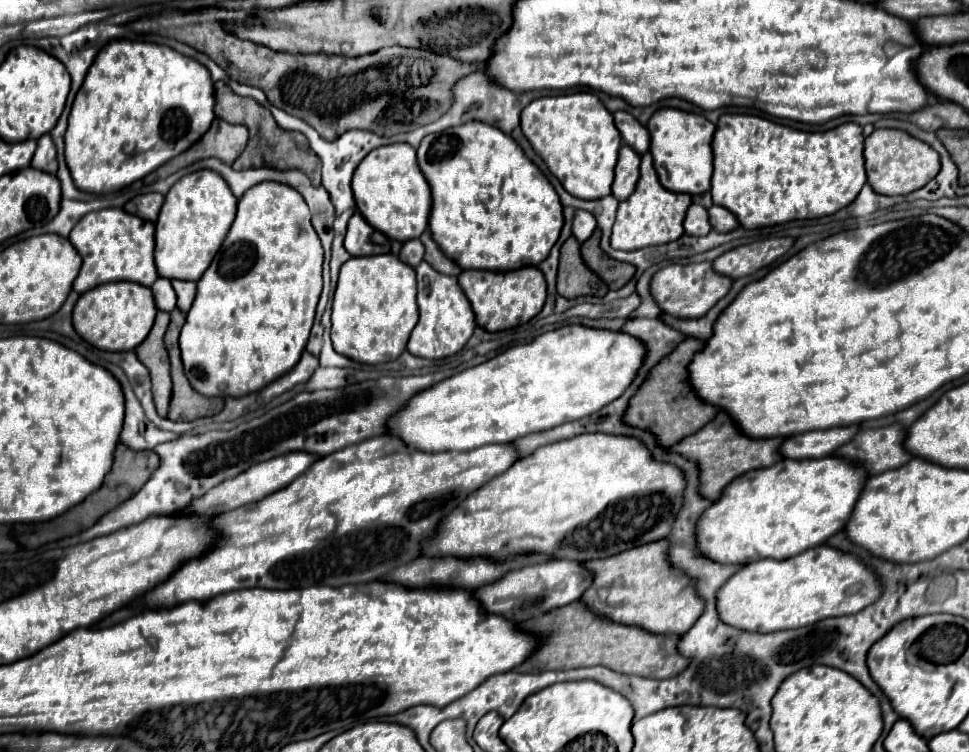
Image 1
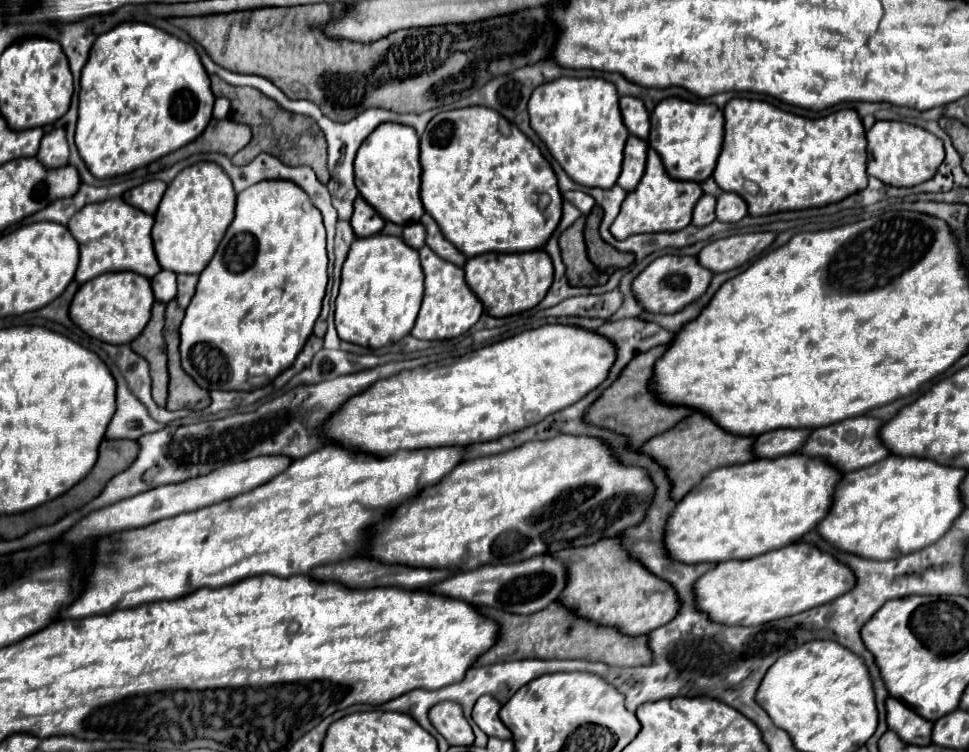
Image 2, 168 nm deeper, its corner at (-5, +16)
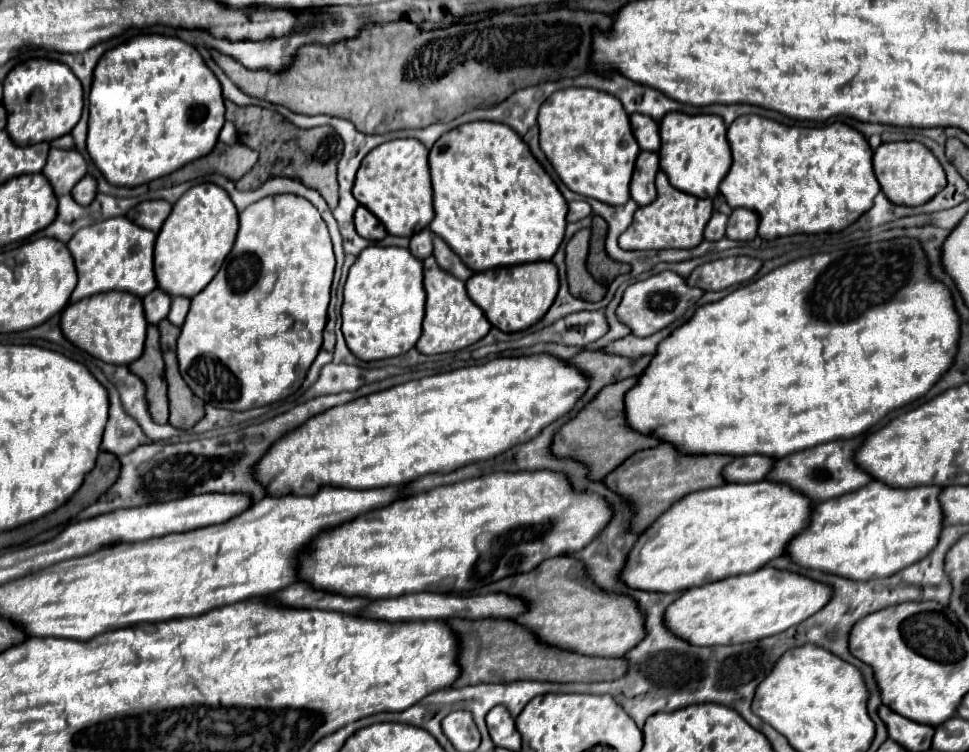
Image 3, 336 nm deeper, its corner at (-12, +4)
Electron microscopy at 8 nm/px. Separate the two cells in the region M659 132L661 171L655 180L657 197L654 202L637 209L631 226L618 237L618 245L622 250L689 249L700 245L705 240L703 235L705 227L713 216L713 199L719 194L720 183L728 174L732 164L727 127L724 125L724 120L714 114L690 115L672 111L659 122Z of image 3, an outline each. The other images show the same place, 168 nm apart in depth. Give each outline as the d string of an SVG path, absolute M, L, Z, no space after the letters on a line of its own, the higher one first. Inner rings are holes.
M672 111L659 122L659 132L661 138L659 168L668 175L670 185L674 185L674 188L690 193L692 196L714 199L719 194L720 183L728 174L732 164L731 149L727 140L727 127L724 125L724 120L714 114L690 115Z
M659 171L655 186L657 197L654 202L641 206L633 215L633 223L618 237L622 250L689 249L700 245L704 230L713 216L713 199L692 196L670 185L668 175Z

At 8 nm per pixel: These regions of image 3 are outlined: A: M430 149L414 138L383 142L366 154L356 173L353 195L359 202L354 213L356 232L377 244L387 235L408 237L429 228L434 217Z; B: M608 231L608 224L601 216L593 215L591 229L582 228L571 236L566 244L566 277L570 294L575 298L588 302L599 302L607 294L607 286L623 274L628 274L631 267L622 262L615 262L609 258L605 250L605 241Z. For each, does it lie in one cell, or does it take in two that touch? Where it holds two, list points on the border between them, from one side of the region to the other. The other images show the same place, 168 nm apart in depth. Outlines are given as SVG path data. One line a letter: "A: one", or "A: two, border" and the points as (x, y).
A: two, border (359, 205), (365, 205), (375, 215), (387, 234)
B: two, border (591, 229), (585, 268), (596, 280), (606, 287)

